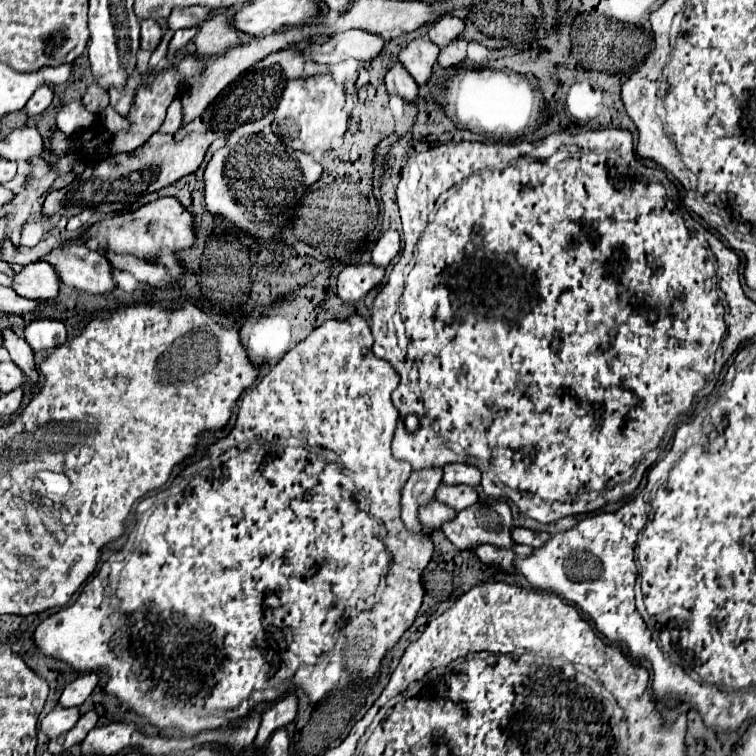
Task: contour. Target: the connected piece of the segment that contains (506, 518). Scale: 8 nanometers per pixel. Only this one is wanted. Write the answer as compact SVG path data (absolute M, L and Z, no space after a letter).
M504 500L476 502L472 508L460 510L454 520L442 524L444 536L460 550L478 544L494 544L500 548L512 546L512 512Z

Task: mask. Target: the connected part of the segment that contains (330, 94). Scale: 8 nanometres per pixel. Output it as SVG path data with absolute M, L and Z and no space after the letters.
M330 72L308 76L302 80L290 80L284 86L280 104L276 106L276 118L272 122L272 132L290 148L302 152L326 152L336 136L346 132L348 114L344 112L344 86L334 82Z

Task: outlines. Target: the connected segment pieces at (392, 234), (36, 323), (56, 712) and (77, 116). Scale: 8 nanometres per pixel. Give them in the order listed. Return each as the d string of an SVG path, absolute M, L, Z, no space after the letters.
M386 230L380 240L374 244L372 250L372 264L386 268L390 264L390 260L398 254L400 250L400 240L398 240L398 232L396 230Z
M32 320L24 328L24 340L32 350L50 350L66 342L66 328L58 320Z
M56 704L56 708L40 722L40 730L48 738L56 738L56 736L68 732L70 728L74 728L78 718L80 718L78 708L62 708L60 704Z
M81 101L64 103L56 115L58 128L68 135L90 128L97 120L98 115L85 110Z

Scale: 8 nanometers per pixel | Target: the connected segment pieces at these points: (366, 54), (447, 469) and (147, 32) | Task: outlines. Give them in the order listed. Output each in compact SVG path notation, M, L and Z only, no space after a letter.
M348 30L342 34L330 36L326 42L312 42L308 46L308 56L316 64L338 64L340 60L346 58L356 58L356 60L370 60L374 58L382 46L384 38L364 32L364 30Z
M446 464L444 466L444 484L468 484L478 486L480 484L480 470L470 464Z
M142 20L140 22L140 48L142 50L154 50L160 44L162 30L154 20Z

